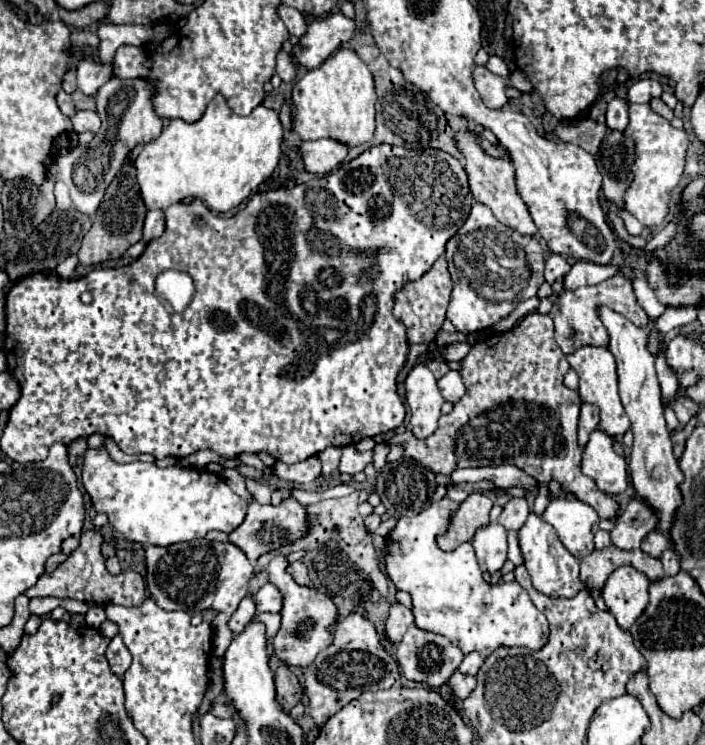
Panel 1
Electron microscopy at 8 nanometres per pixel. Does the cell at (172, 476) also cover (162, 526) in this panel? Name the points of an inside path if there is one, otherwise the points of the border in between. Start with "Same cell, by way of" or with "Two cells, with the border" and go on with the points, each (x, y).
Same cell, by way of (158, 523)

